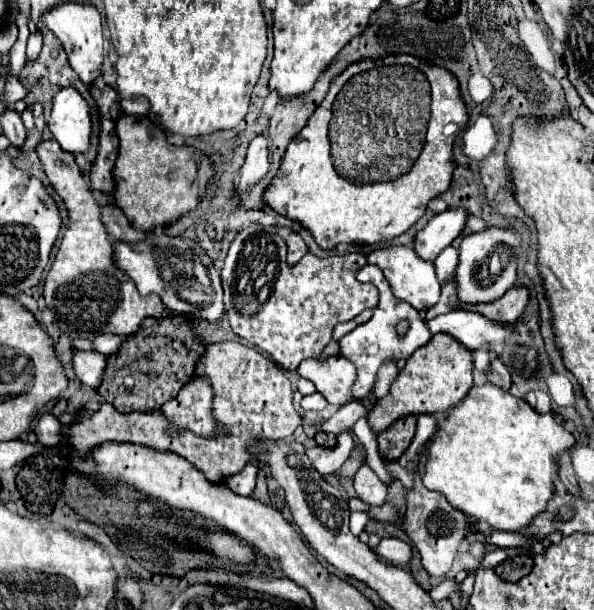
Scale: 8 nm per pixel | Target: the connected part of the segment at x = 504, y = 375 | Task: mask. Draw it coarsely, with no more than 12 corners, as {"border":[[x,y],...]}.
{"border":[[498,359],[492,361],[488,373],[494,385],[508,391],[512,385],[510,371]]}

